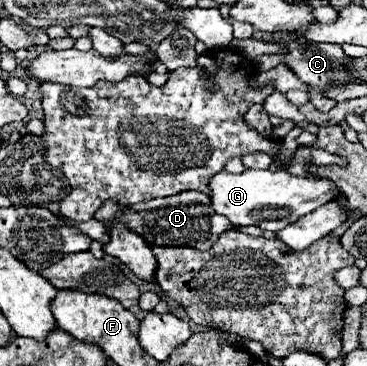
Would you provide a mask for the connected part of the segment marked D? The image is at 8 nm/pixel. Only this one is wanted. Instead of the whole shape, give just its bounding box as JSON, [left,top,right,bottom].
[121,191,231,249]

